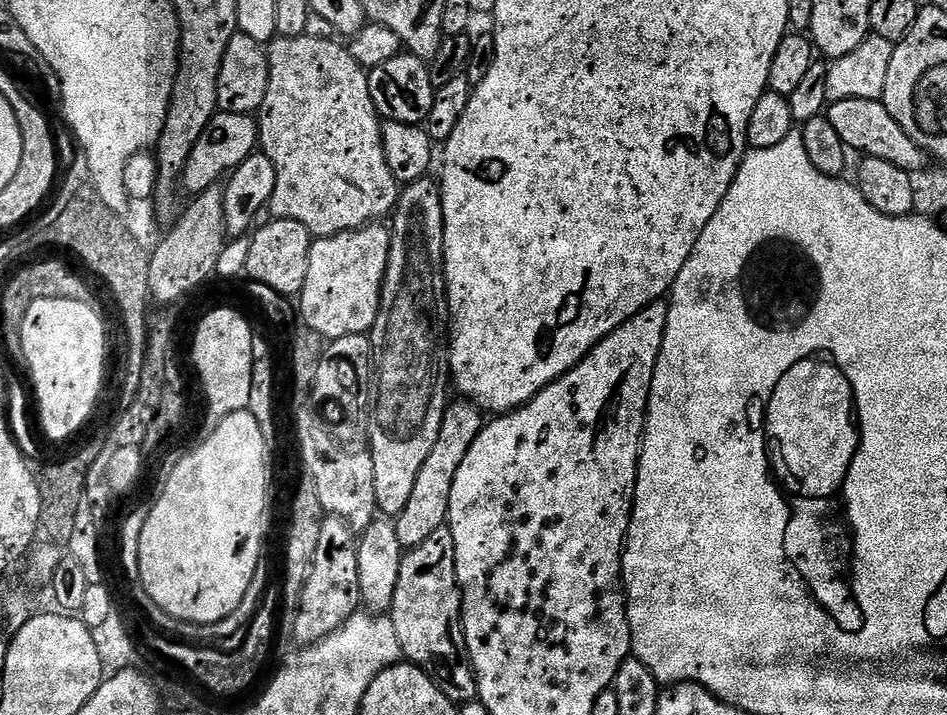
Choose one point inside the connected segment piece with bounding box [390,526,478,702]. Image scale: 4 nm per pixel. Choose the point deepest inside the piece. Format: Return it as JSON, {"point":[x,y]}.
{"point":[426,610]}

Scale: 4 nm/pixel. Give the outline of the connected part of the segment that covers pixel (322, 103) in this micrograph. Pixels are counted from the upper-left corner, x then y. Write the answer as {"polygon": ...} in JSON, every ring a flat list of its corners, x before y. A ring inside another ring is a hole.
{"polygon":[[306,35,293,36,291,38,276,38,267,45,268,53,268,85,266,86,266,98,262,115,258,120,258,136,262,141,262,148,267,155,271,156,272,163,276,165,276,188,272,192,270,201,271,215,277,220,297,220,302,222,302,226,307,228,309,233,317,237,335,236,338,232,355,230,367,225,372,216,372,207,376,204,376,196,368,192,368,180,364,176,385,175,386,165,384,162,384,142,382,139,382,124,378,119,378,113,373,107,372,95,368,93,367,87,361,81,365,79,365,69,357,64,356,60,347,51,344,52,335,42,327,39,308,37]]}

